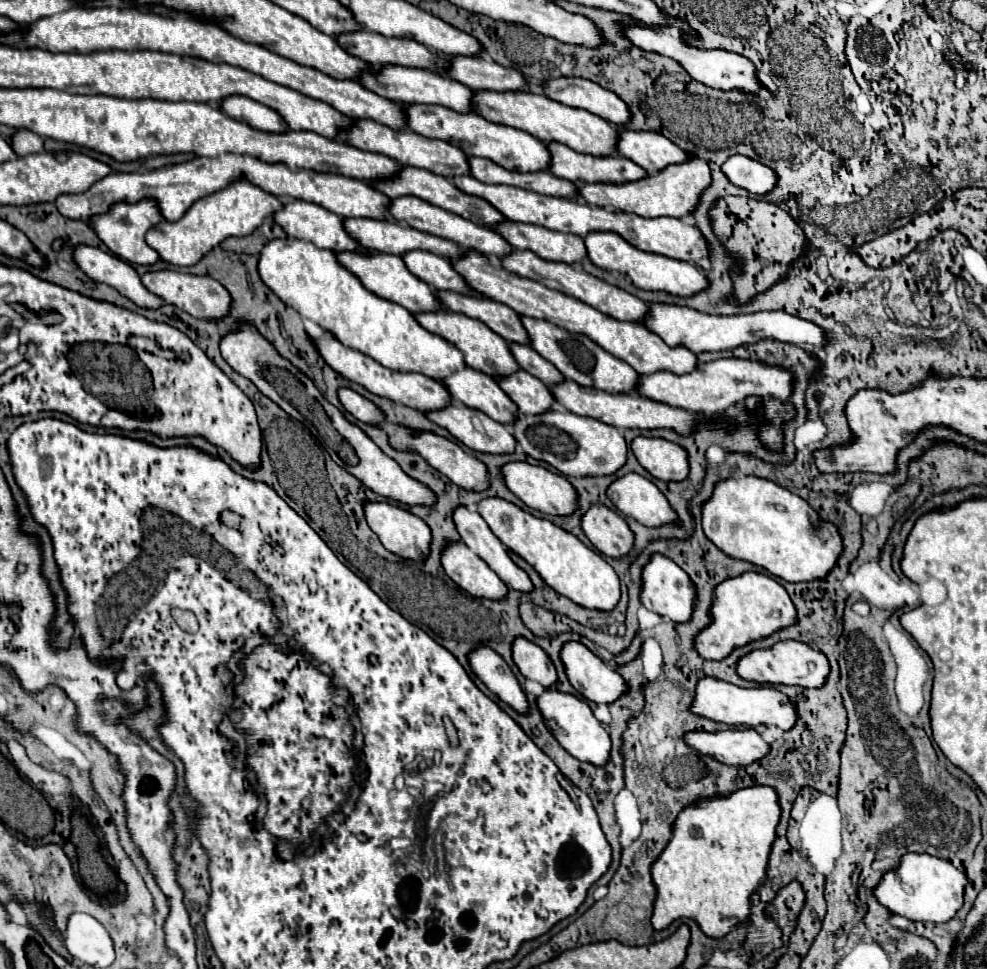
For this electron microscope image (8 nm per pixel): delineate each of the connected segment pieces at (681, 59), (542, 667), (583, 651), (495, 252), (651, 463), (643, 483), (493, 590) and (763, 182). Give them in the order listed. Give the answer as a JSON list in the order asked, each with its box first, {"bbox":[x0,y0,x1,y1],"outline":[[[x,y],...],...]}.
[{"bbox":[621,24,761,92],"outline":[[[621,24],[621,32],[637,48],[643,48],[645,52],[657,52],[657,54],[663,54],[663,56],[669,56],[669,58],[677,60],[693,80],[703,82],[703,84],[707,84],[711,88],[721,88],[721,90],[739,88],[743,92],[755,92],[761,86],[757,76],[755,76],[753,62],[749,62],[747,58],[743,58],[743,56],[739,56],[735,52],[727,52],[727,50],[721,50],[721,48],[715,48],[715,50],[697,48],[697,46],[687,44],[681,36],[675,38],[675,36],[659,32],[655,28],[647,28],[643,24]]]},{"bbox":[511,636,557,686],"outline":[[[517,636],[511,646],[513,662],[521,670],[521,674],[529,680],[539,682],[541,686],[553,686],[557,682],[557,672],[549,660],[549,656],[531,640]]]},{"bbox":[559,642,625,704],"outline":[[[565,642],[559,656],[571,686],[589,702],[609,704],[625,692],[623,678],[581,642]]]},{"bbox":[387,196,511,258],"outline":[[[399,196],[399,198],[391,200],[391,204],[387,206],[387,212],[399,224],[409,224],[411,228],[417,228],[421,232],[427,232],[427,234],[435,234],[435,236],[453,240],[455,244],[459,244],[465,250],[473,248],[473,250],[477,250],[477,252],[481,252],[485,256],[499,256],[499,258],[511,252],[511,246],[497,232],[493,232],[493,230],[489,230],[485,226],[477,226],[471,220],[463,220],[461,216],[455,216],[453,212],[447,212],[447,210],[443,210],[439,206],[427,204],[425,200],[421,200],[417,196]]]},{"bbox":[631,436,689,480],"outline":[[[637,436],[631,442],[631,450],[639,464],[659,480],[685,480],[689,474],[687,452],[673,442]]]},{"bbox":[607,472,677,526],"outline":[[[629,472],[611,482],[607,496],[621,512],[645,526],[661,526],[677,520],[659,488],[635,472]]]},{"bbox":[441,540,507,600],"outline":[[[461,540],[449,542],[443,548],[441,564],[447,576],[475,598],[499,600],[507,594],[507,586],[499,576]]]},{"bbox":[721,155,775,194],"outline":[[[733,155],[721,166],[723,174],[739,188],[745,188],[751,194],[767,194],[775,186],[775,172],[761,162],[755,162],[747,156]]]}]

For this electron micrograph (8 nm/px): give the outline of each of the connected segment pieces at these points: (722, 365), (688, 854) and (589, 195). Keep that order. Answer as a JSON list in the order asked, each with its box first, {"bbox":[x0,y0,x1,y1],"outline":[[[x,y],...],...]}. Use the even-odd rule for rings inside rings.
[{"bbox":[635,358,791,412],"outline":[[[727,358],[727,360],[715,360],[715,362],[699,362],[695,366],[695,372],[687,372],[683,376],[673,372],[653,372],[653,374],[641,374],[639,384],[635,386],[639,396],[645,396],[649,400],[673,406],[673,408],[685,408],[691,412],[723,412],[731,404],[743,400],[749,394],[765,396],[765,398],[779,398],[785,400],[791,394],[791,374],[781,368],[763,366],[761,362],[753,360],[741,360],[741,358]]]},{"bbox":[651,786,779,938],"outline":[[[769,786],[741,788],[739,792],[731,792],[731,796],[707,796],[707,800],[695,800],[695,804],[683,806],[671,824],[667,848],[651,864],[651,878],[657,890],[651,926],[663,930],[677,918],[691,918],[701,926],[705,936],[721,938],[735,926],[745,924],[741,920],[749,920],[749,896],[765,880],[767,856],[775,840],[779,816],[777,794]]]},{"bbox":[577,154,711,218],"outline":[[[689,154],[687,158],[689,160],[685,160],[683,164],[669,164],[667,168],[663,168],[663,172],[655,172],[637,182],[623,182],[623,184],[583,184],[581,182],[581,184],[577,184],[577,196],[593,206],[633,212],[633,214],[639,214],[645,218],[687,216],[695,208],[699,194],[711,182],[707,160],[703,160],[695,154]]]}]

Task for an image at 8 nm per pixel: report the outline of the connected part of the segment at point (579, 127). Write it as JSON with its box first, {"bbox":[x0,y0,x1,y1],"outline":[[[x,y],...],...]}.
{"bbox":[471,90,617,156],"outline":[[[475,90],[475,100],[471,100],[471,106],[485,120],[519,128],[519,130],[535,136],[541,142],[555,140],[577,152],[593,154],[593,156],[607,156],[607,154],[615,152],[617,130],[613,128],[613,124],[609,124],[607,120],[603,120],[587,110],[559,104],[541,94],[531,94],[531,92],[523,92],[523,90],[515,90],[515,92]]]}

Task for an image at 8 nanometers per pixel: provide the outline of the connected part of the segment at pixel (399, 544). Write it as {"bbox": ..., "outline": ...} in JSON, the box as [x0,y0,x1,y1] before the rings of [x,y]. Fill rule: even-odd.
{"bbox":[363,502,431,560],"outline":[[[367,502],[363,512],[369,528],[389,552],[411,560],[421,560],[427,554],[431,530],[415,514],[389,502]]]}

